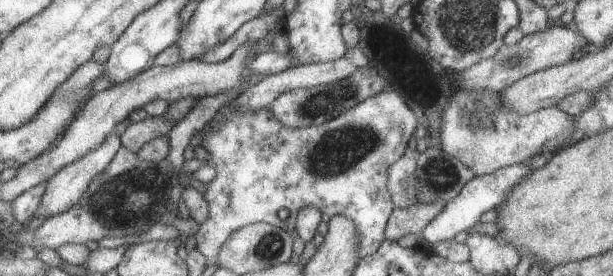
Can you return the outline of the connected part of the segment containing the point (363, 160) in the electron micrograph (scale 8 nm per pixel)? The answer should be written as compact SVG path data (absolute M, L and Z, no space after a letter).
M388 88L377 95L355 104L350 110L331 118L321 125L286 128L268 108L240 112L230 99L215 112L200 133L201 143L208 156L202 166L212 166L215 176L205 186L202 198L208 207L207 221L200 225L199 248L206 254L215 253L228 235L250 223L268 223L289 231L295 228L295 216L303 206L313 206L322 214L317 231L326 232L328 218L344 215L356 227L360 259L372 254L383 241L383 232L394 208L387 191L387 168L397 158L409 152L414 130L419 122L404 99Z

